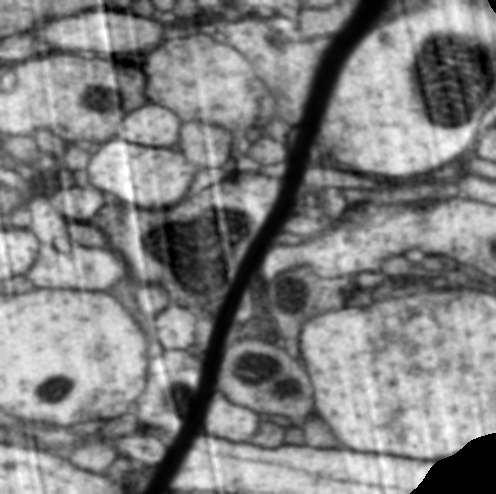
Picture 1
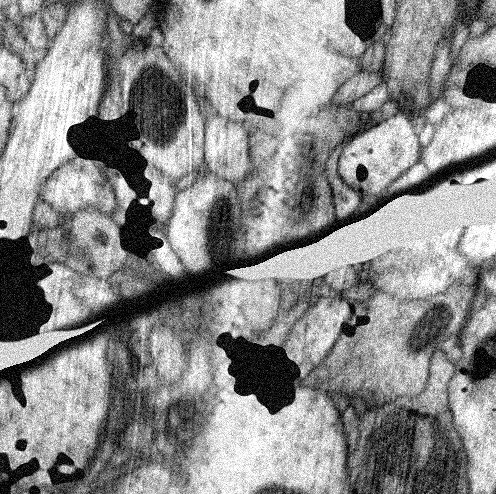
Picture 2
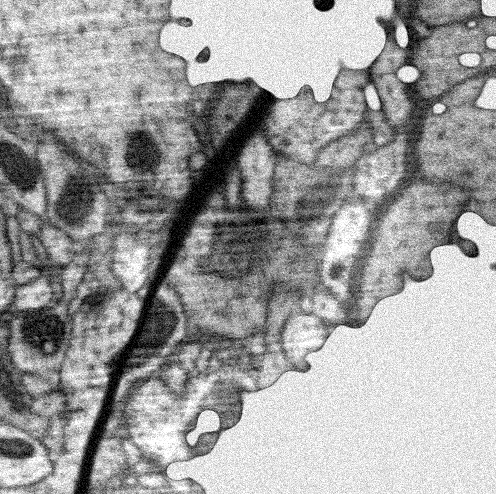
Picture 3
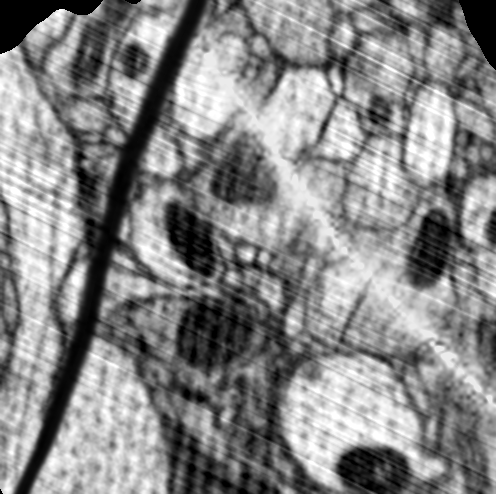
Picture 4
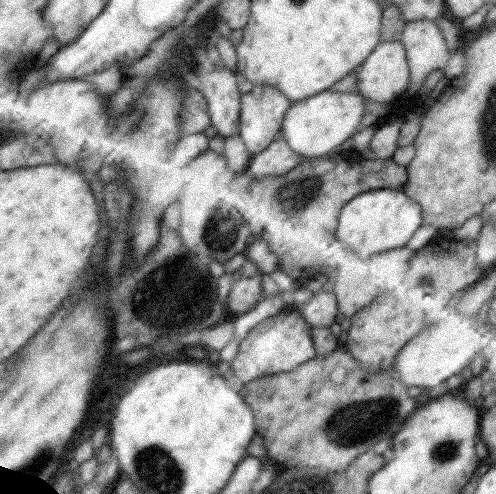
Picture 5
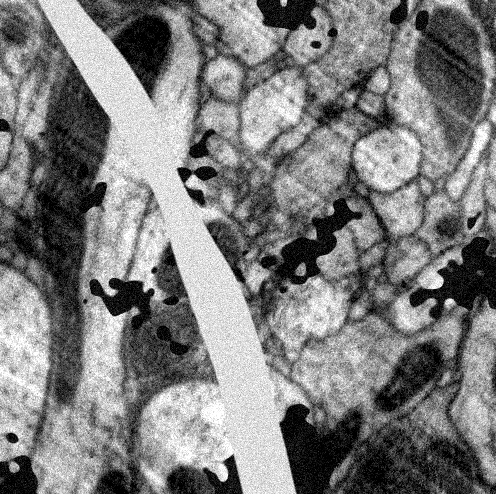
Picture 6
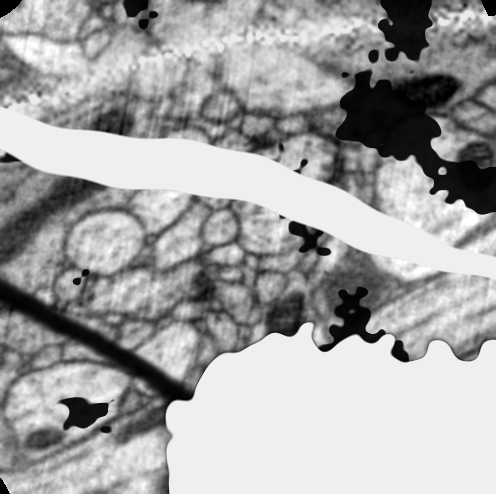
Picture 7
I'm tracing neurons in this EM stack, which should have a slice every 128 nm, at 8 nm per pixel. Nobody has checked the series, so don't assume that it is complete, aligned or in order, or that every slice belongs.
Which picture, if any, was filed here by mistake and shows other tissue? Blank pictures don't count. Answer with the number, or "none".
3

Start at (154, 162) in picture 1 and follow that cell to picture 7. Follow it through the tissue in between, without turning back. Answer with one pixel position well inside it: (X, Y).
(108, 242)

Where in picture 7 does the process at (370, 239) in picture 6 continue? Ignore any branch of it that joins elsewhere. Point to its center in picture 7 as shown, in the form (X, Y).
(180, 242)

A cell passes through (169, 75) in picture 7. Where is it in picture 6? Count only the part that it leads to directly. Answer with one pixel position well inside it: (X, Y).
(472, 205)

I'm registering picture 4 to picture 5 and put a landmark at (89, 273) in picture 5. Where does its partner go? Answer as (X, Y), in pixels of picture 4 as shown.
(143, 391)

